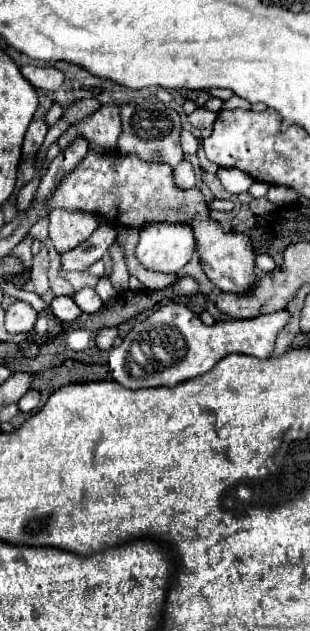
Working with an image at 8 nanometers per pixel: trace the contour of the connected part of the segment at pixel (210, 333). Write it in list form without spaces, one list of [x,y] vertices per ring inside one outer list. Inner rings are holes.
[[[165,305],[153,311],[145,321],[135,325],[119,347],[109,351],[111,377],[127,389],[175,385],[193,377],[199,377],[213,369],[213,365],[229,353],[253,355],[267,359],[273,351],[275,337],[289,321],[289,313],[259,315],[255,319],[243,321],[219,321],[213,325],[203,325],[199,317],[185,309],[185,305]]]

